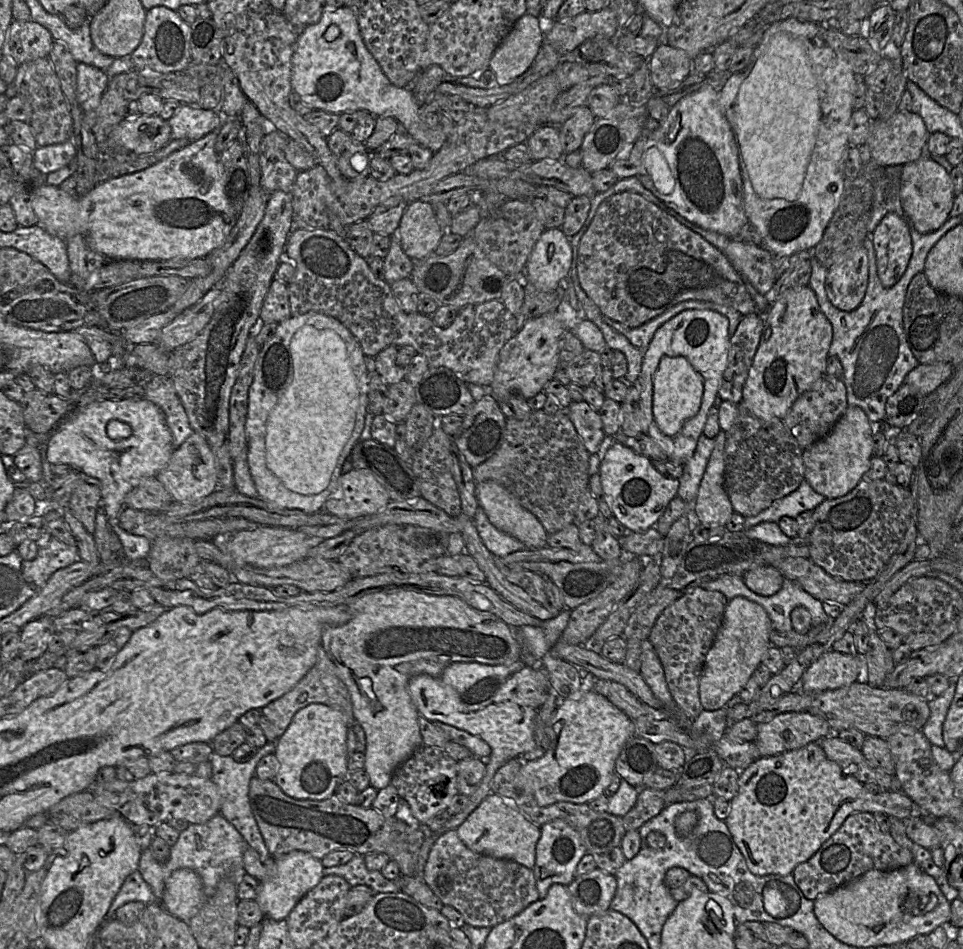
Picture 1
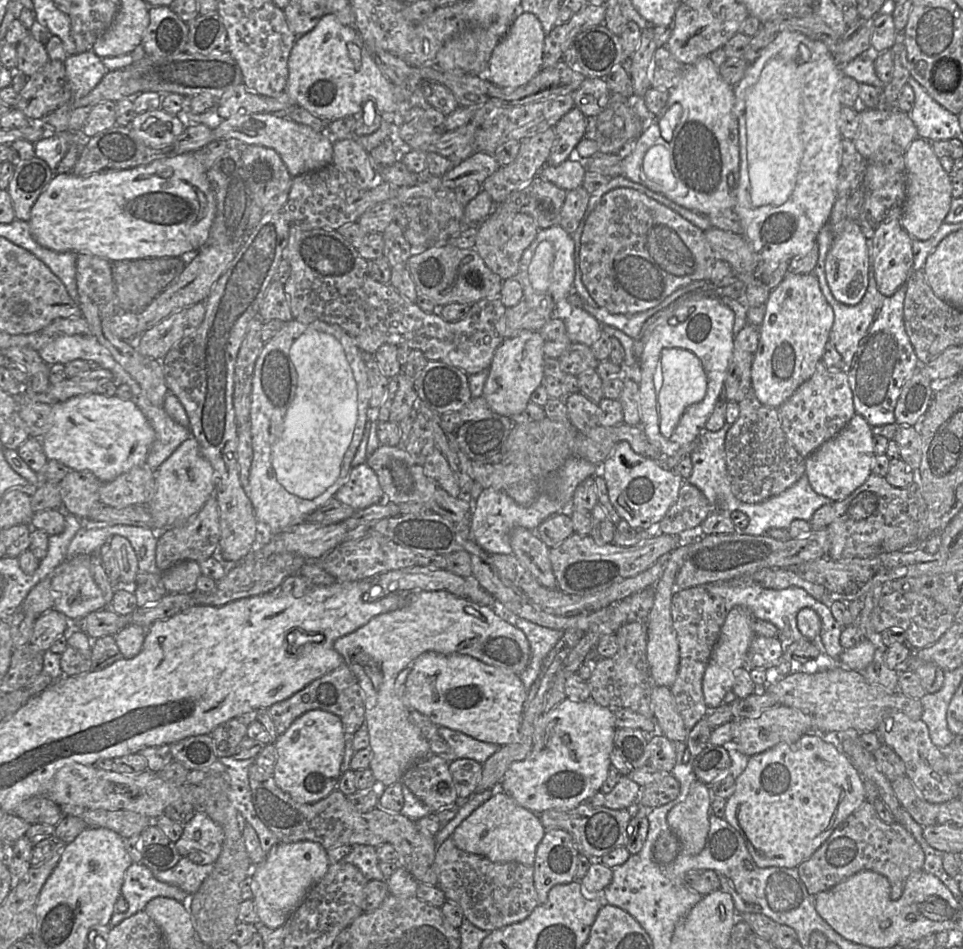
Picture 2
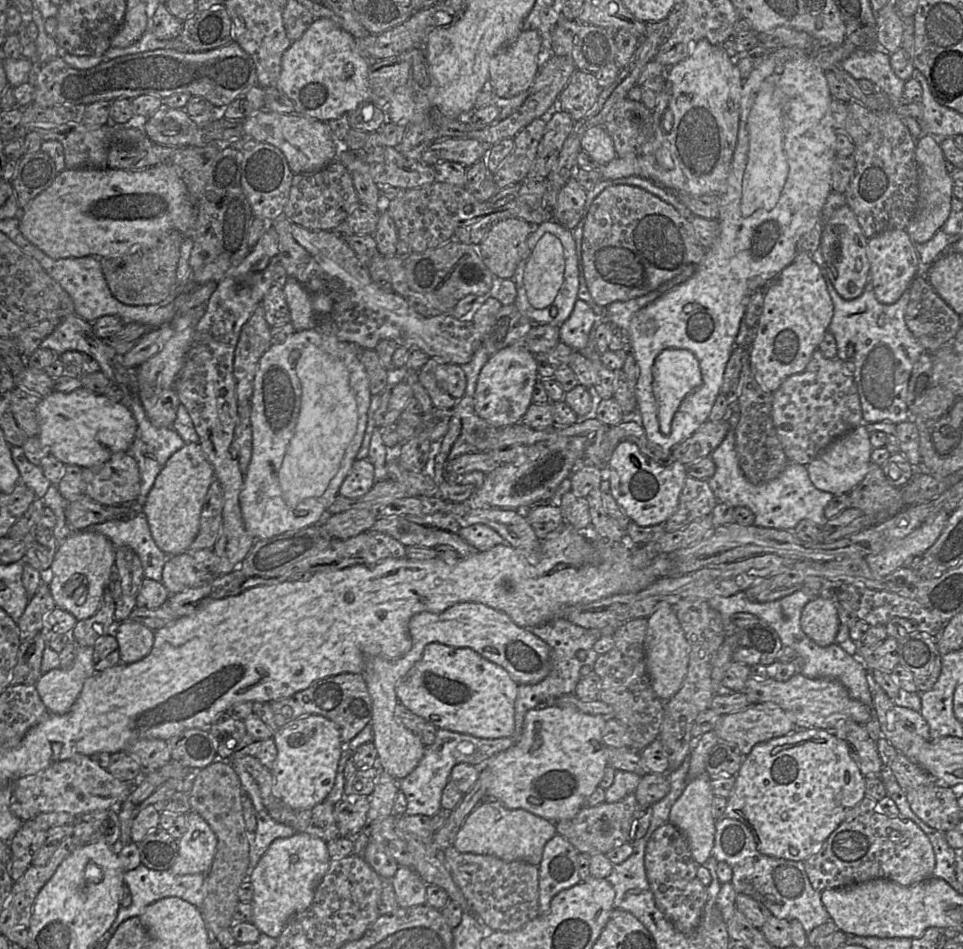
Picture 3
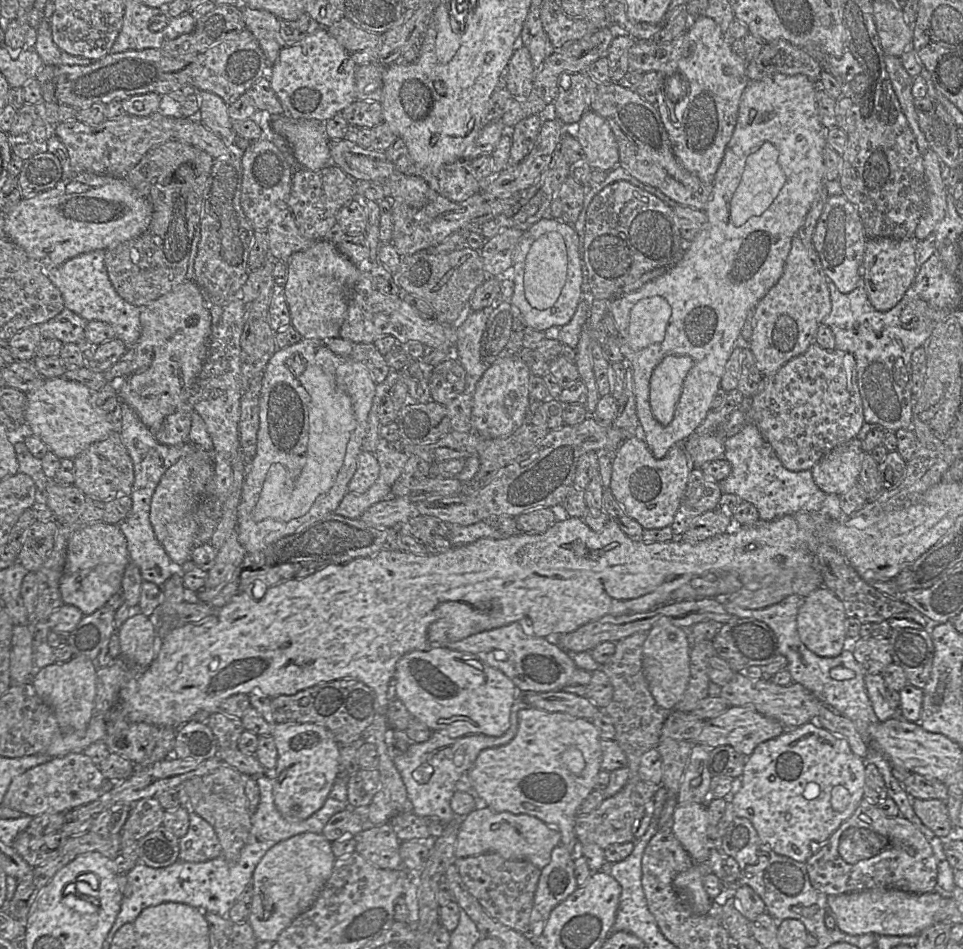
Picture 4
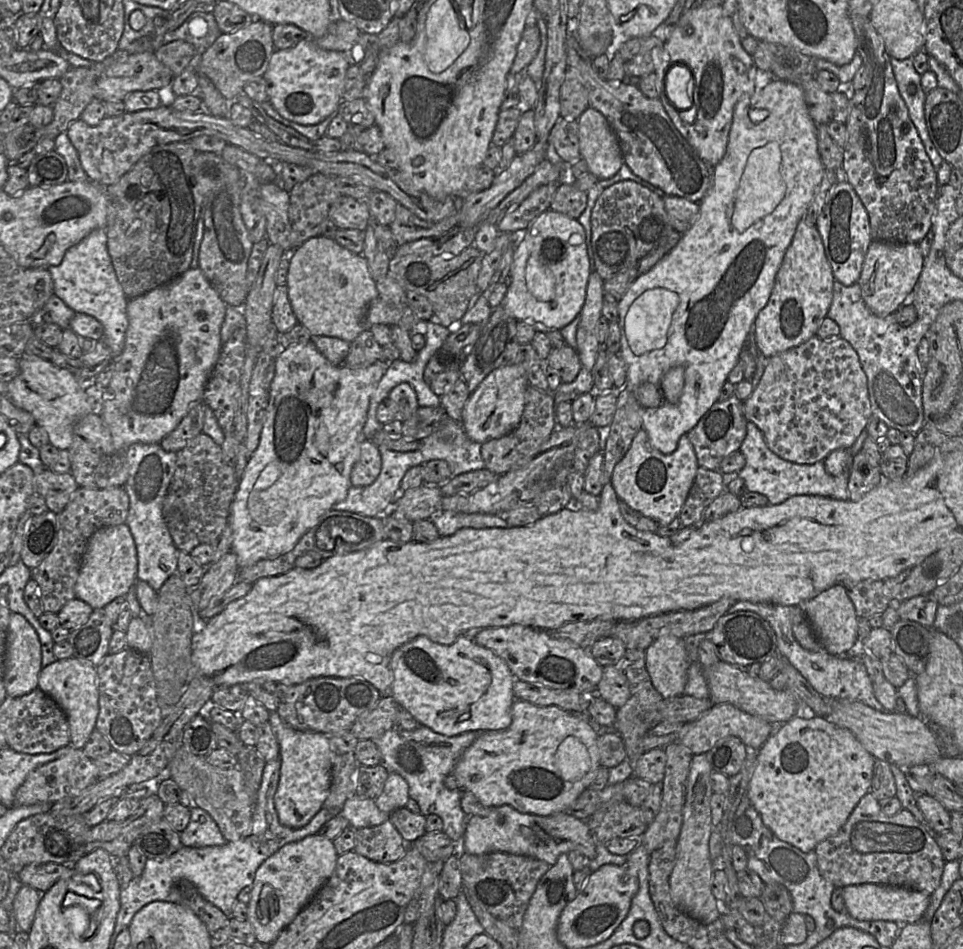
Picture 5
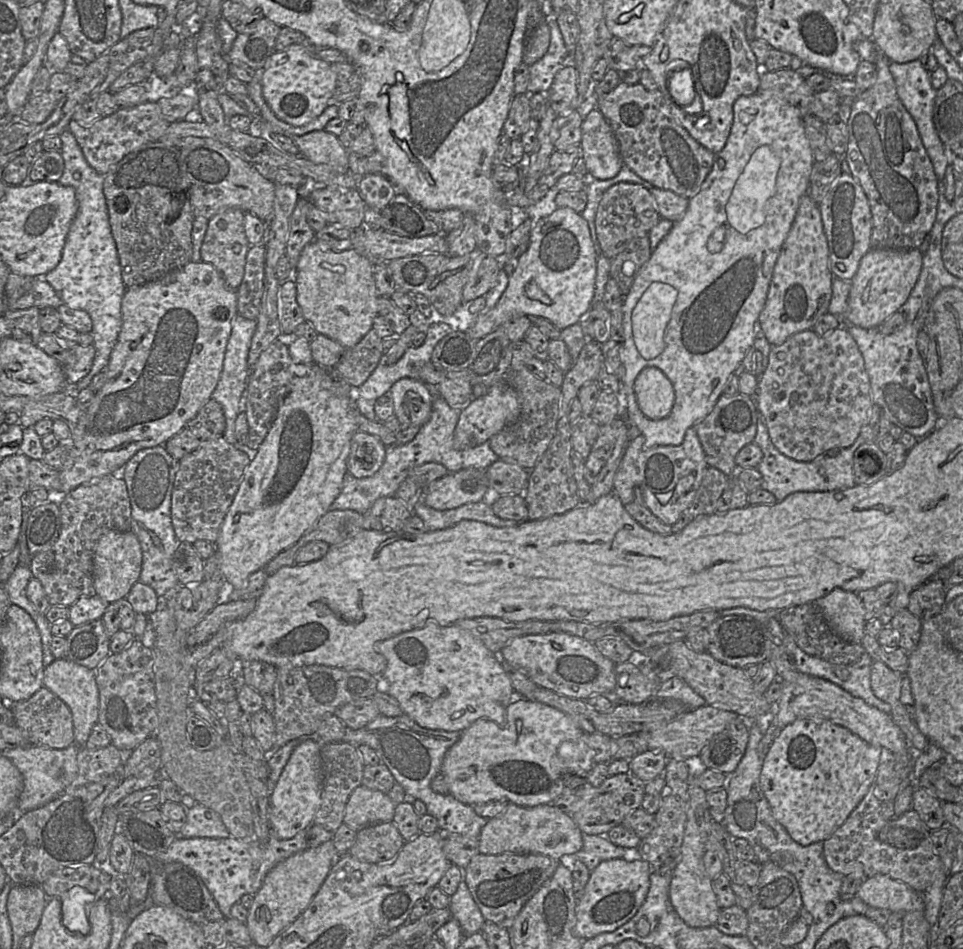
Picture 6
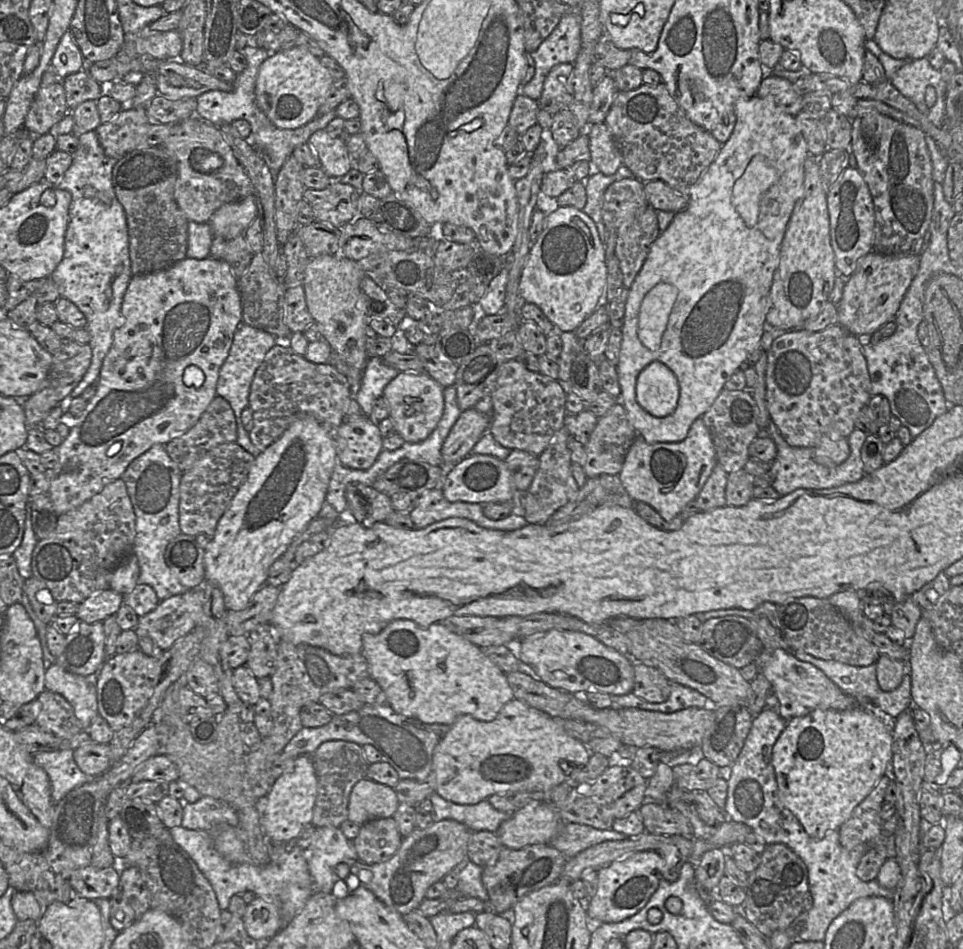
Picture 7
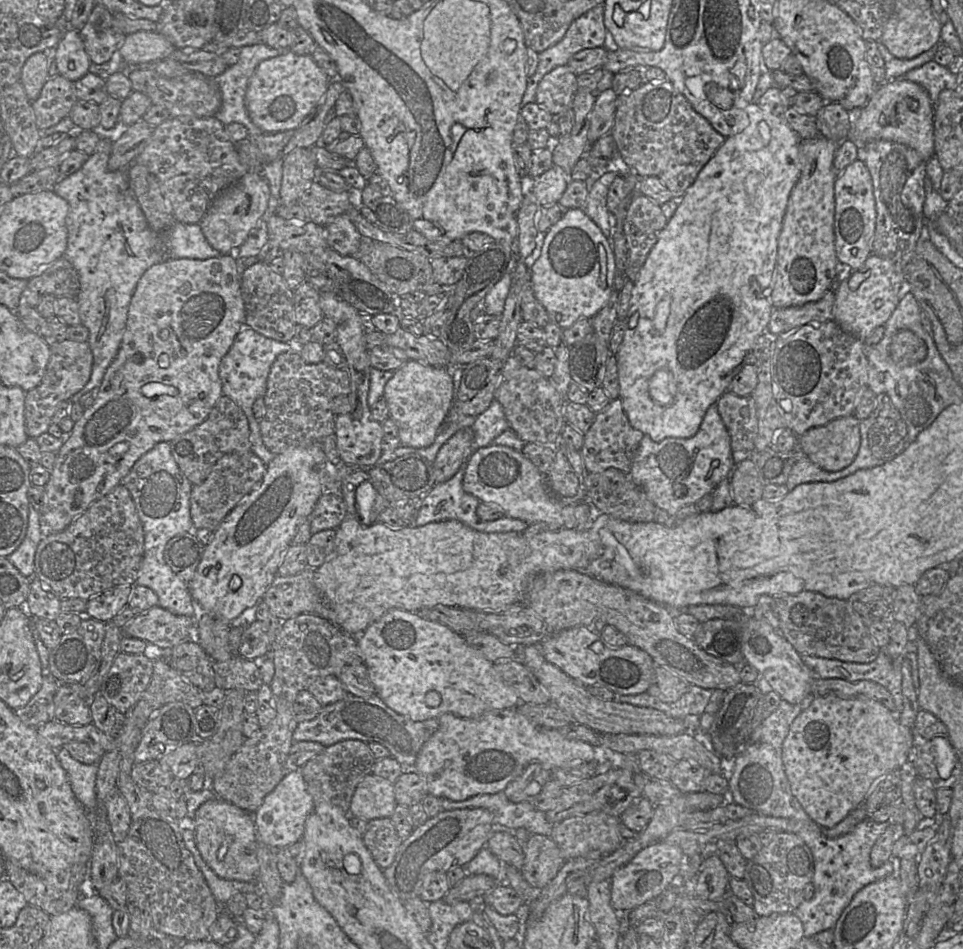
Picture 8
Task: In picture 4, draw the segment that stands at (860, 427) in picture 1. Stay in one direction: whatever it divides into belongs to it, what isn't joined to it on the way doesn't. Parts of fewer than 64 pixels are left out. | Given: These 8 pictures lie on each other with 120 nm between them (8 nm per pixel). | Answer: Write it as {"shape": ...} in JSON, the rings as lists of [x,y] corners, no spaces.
{"shape":[[[855,437],[828,452],[813,466],[813,480],[824,492],[840,496],[858,482],[864,456],[863,442]]]}

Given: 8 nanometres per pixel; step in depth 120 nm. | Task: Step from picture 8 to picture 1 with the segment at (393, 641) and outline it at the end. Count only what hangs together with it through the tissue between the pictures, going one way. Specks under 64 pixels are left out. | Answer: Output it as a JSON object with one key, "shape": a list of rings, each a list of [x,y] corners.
{"shape":[[[523,660],[511,665],[487,665],[478,662],[453,662],[439,677],[414,676],[408,684],[412,700],[423,717],[443,722],[483,739],[491,747],[486,770],[477,790],[469,796],[464,809],[451,816],[443,833],[456,830],[491,793],[497,770],[511,759],[522,757],[536,747],[534,724],[540,707],[549,693],[549,679],[542,667],[529,666]]]}

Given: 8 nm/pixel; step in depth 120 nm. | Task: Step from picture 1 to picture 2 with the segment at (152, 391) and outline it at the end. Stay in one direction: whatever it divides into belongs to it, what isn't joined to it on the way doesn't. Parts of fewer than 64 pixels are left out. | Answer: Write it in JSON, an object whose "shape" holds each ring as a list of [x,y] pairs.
{"shape":[[[136,382],[139,387],[140,394],[137,397],[135,394],[131,397],[130,400],[140,409],[140,411],[144,414],[144,416],[149,421],[152,426],[155,437],[154,441],[150,447],[148,452],[145,466],[152,470],[156,471],[158,467],[178,448],[180,444],[182,444],[186,439],[188,439],[191,435],[191,431],[189,428],[185,428],[175,422],[165,411],[164,407],[154,406],[149,400],[146,398],[144,392],[142,391],[139,384]]]}

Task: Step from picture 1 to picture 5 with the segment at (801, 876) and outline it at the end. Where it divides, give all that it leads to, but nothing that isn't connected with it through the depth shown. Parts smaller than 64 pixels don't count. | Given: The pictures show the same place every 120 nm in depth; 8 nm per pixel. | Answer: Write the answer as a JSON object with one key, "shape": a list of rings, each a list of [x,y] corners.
{"shape":[[[870,791],[860,799],[840,830],[816,846],[815,853],[820,874],[836,888],[876,883],[907,887],[930,895],[940,883],[945,863],[935,839],[910,811],[902,808],[894,815],[886,815]]]}

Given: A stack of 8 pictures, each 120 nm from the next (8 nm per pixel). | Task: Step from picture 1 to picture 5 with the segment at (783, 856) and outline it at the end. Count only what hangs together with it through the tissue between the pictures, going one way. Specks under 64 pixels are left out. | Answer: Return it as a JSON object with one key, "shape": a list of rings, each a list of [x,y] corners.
{"shape":[[[795,715],[788,722],[784,723],[776,733],[770,735],[758,750],[757,765],[749,782],[747,797],[761,815],[763,823],[777,838],[800,849],[802,852],[811,852],[815,850],[820,842],[836,834],[840,830],[860,799],[870,791],[875,760],[876,758],[865,750],[854,734],[848,729],[837,726],[828,721],[826,717],[816,716],[814,718],[805,719]]]}

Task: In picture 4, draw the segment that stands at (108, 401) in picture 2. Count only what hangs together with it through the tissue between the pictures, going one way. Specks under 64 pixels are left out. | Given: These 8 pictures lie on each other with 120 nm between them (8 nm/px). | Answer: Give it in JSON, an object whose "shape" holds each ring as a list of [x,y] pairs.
{"shape":[[[64,377],[45,378],[37,388],[30,390],[26,395],[25,428],[43,441],[60,459],[74,459],[94,442],[103,440],[113,430],[118,430],[114,417],[95,403],[95,393],[79,382]]]}

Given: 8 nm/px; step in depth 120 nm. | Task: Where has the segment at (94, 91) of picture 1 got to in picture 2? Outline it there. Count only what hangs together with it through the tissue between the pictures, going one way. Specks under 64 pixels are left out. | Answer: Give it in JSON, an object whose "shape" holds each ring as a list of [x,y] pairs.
{"shape":[[[93,51],[69,55],[64,64],[71,88],[71,101],[89,94],[108,72],[101,59]]]}

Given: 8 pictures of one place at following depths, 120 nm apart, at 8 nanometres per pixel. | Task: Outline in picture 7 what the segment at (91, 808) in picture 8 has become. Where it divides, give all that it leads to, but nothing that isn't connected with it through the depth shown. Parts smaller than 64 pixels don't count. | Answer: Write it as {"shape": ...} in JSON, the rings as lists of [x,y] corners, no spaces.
{"shape":[[[73,749],[40,751],[32,755],[34,763],[48,775],[51,785],[51,799],[54,803],[68,792],[93,780],[85,774],[74,760]]]}

